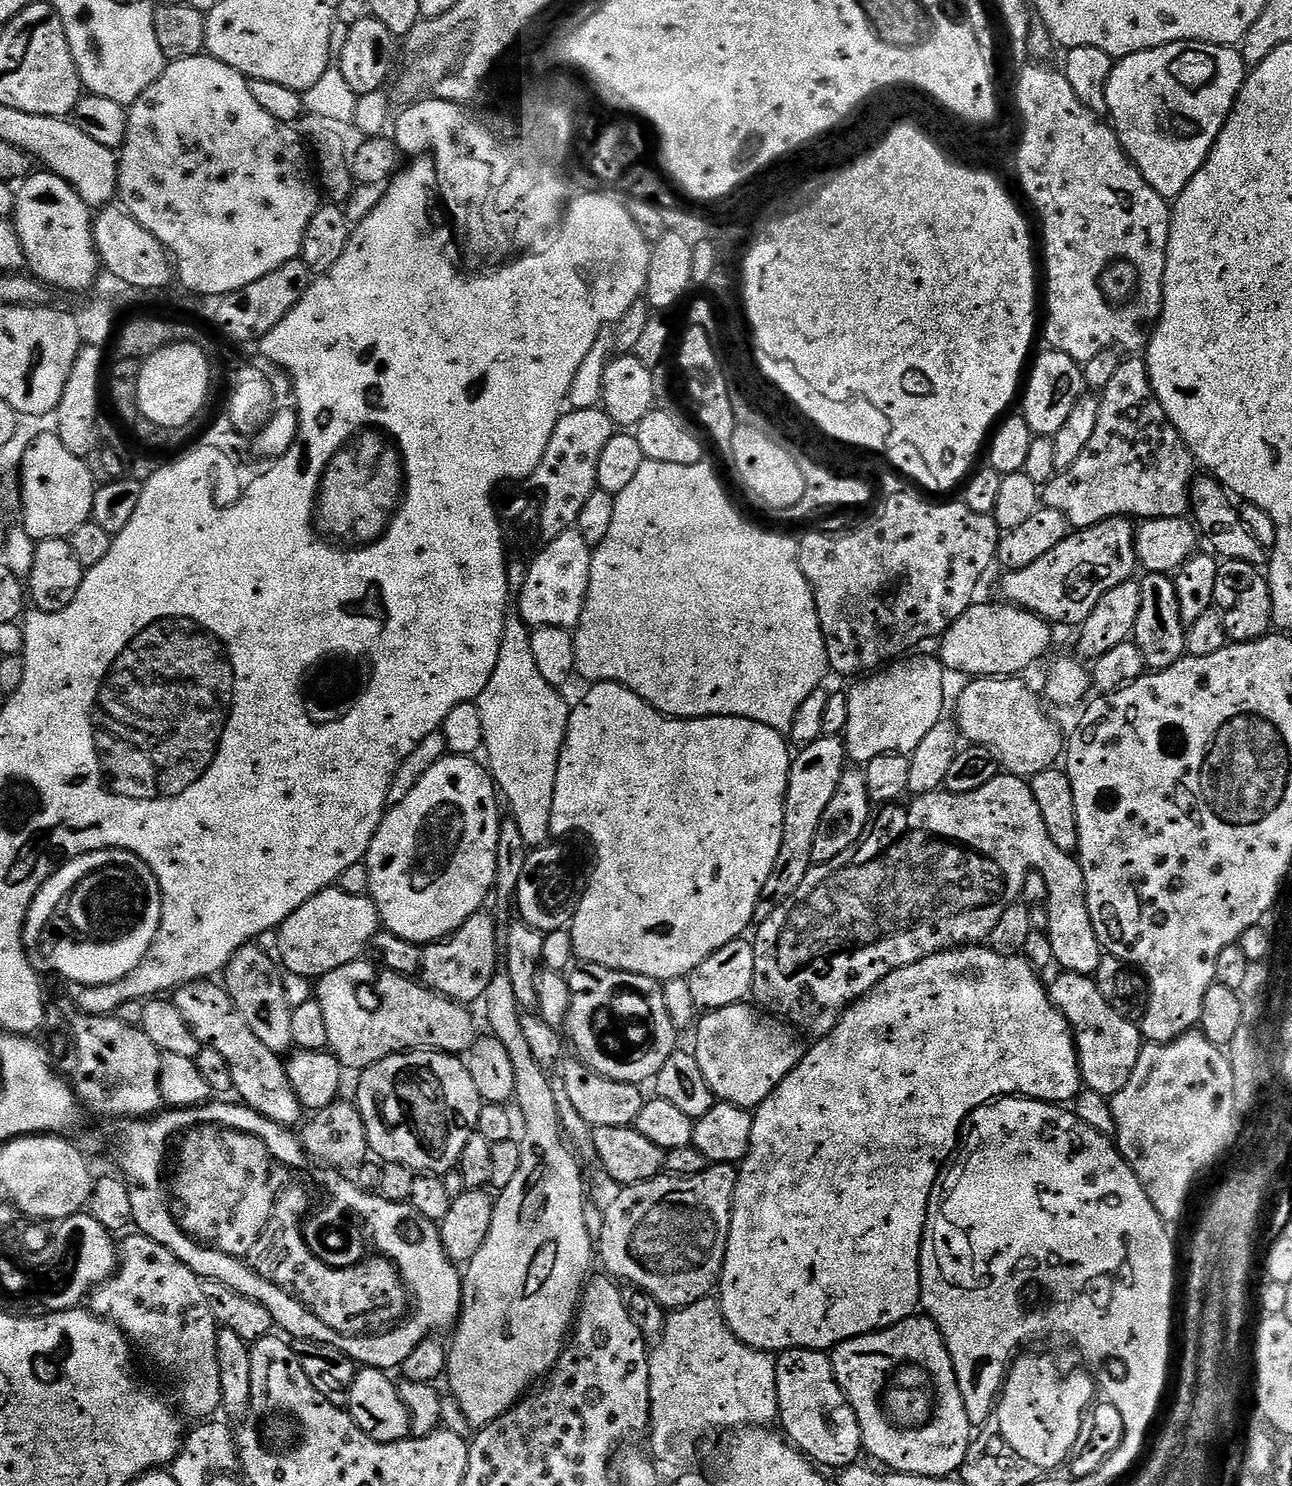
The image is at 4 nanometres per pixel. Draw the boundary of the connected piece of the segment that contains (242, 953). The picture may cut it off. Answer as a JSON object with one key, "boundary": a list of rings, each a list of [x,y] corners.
{"boundary":[[[255,943],[237,950],[222,973],[224,988],[230,994],[234,1006],[238,1006],[242,1018],[246,1018],[246,1026],[250,1026],[250,1030],[258,1034],[258,1039],[278,1054],[287,1053],[293,1047],[294,1038],[294,1030],[290,1027],[293,1008],[287,1001],[284,979],[277,961]]]}

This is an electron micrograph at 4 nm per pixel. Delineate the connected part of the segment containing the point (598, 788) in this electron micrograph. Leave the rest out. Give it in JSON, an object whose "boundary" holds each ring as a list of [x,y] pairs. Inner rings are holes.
{"boundary":[[[618,682],[593,683],[589,688],[592,689],[577,704],[573,703],[568,713],[568,729],[566,730],[566,738],[558,758],[558,778],[554,782],[554,806],[550,810],[550,830],[553,837],[567,837],[569,834],[572,834],[572,824],[580,824],[580,832],[583,828],[588,828],[588,832],[592,832],[592,836],[596,836],[596,844],[600,844],[600,872],[596,872],[596,880],[586,880],[584,897],[578,900],[578,903],[575,905],[576,913],[570,925],[572,945],[576,951],[575,959],[586,964],[606,966],[615,972],[642,974],[646,978],[654,978],[661,982],[666,980],[683,980],[691,976],[692,971],[698,966],[702,966],[702,962],[706,962],[706,958],[710,958],[710,954],[714,954],[714,950],[722,950],[722,946],[726,946],[726,942],[734,942],[741,939],[747,933],[744,931],[748,927],[750,927],[749,929],[753,927],[756,920],[758,898],[762,894],[762,886],[766,886],[766,878],[770,878],[770,870],[774,870],[774,861],[778,859],[778,850],[782,850],[784,803],[786,802],[786,790],[788,789],[788,775],[792,769],[793,753],[791,751],[788,752],[790,744],[786,739],[785,733],[774,730],[770,726],[762,726],[762,722],[754,722],[750,718],[703,716],[697,720],[675,720],[672,716],[663,716],[658,710],[654,710],[654,706],[650,706],[645,700],[638,698],[638,694],[634,694],[634,690],[630,690]]]}

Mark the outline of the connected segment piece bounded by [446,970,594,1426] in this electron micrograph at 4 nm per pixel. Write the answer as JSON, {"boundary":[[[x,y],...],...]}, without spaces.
{"boundary":[[[497,971],[496,977],[490,982],[490,986],[486,986],[482,1007],[484,1007],[484,1016],[488,1019],[487,1031],[496,1036],[498,1042],[502,1042],[502,1046],[506,1046],[506,1054],[510,1054],[510,1062],[514,1066],[514,1086],[516,1087],[514,1104],[520,1107],[520,1116],[524,1119],[524,1136],[522,1135],[520,1140],[522,1163],[514,1173],[514,1179],[510,1181],[510,1186],[499,1189],[498,1195],[495,1197],[492,1205],[492,1221],[490,1222],[490,1230],[486,1234],[486,1242],[482,1242],[478,1254],[474,1254],[474,1258],[469,1260],[463,1269],[462,1279],[464,1285],[462,1286],[460,1318],[454,1328],[456,1337],[453,1338],[452,1344],[450,1340],[450,1347],[448,1348],[446,1381],[448,1380],[449,1386],[452,1387],[449,1388],[451,1395],[455,1396],[457,1402],[461,1404],[462,1413],[465,1414],[472,1426],[483,1426],[494,1422],[503,1412],[510,1411],[537,1381],[547,1377],[548,1373],[552,1371],[556,1359],[560,1357],[561,1352],[566,1347],[565,1341],[569,1339],[570,1329],[573,1327],[582,1293],[590,1276],[588,1271],[592,1268],[592,1260],[594,1264],[594,1243],[590,1240],[590,1235],[586,1234],[586,1221],[583,1214],[586,1203],[586,1184],[584,1188],[584,1176],[580,1173],[582,1164],[577,1157],[577,1153],[572,1150],[564,1133],[561,1131],[558,1102],[554,1100],[554,1093],[551,1089],[552,1076],[549,1073],[544,1073],[547,1072],[545,1065],[539,1064],[534,1058],[534,1054],[530,1054],[530,1045],[526,1042],[526,1034],[522,1031],[522,1022],[520,1021],[522,1009],[519,1002],[514,998],[514,985],[511,984],[507,971]]]}

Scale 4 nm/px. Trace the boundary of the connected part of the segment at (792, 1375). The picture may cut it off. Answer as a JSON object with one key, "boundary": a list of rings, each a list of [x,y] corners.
{"boundary":[[[791,1348],[776,1356],[778,1417],[783,1435],[821,1469],[843,1470],[857,1463],[864,1452],[858,1414],[850,1406],[842,1386],[838,1386],[827,1351]]]}

